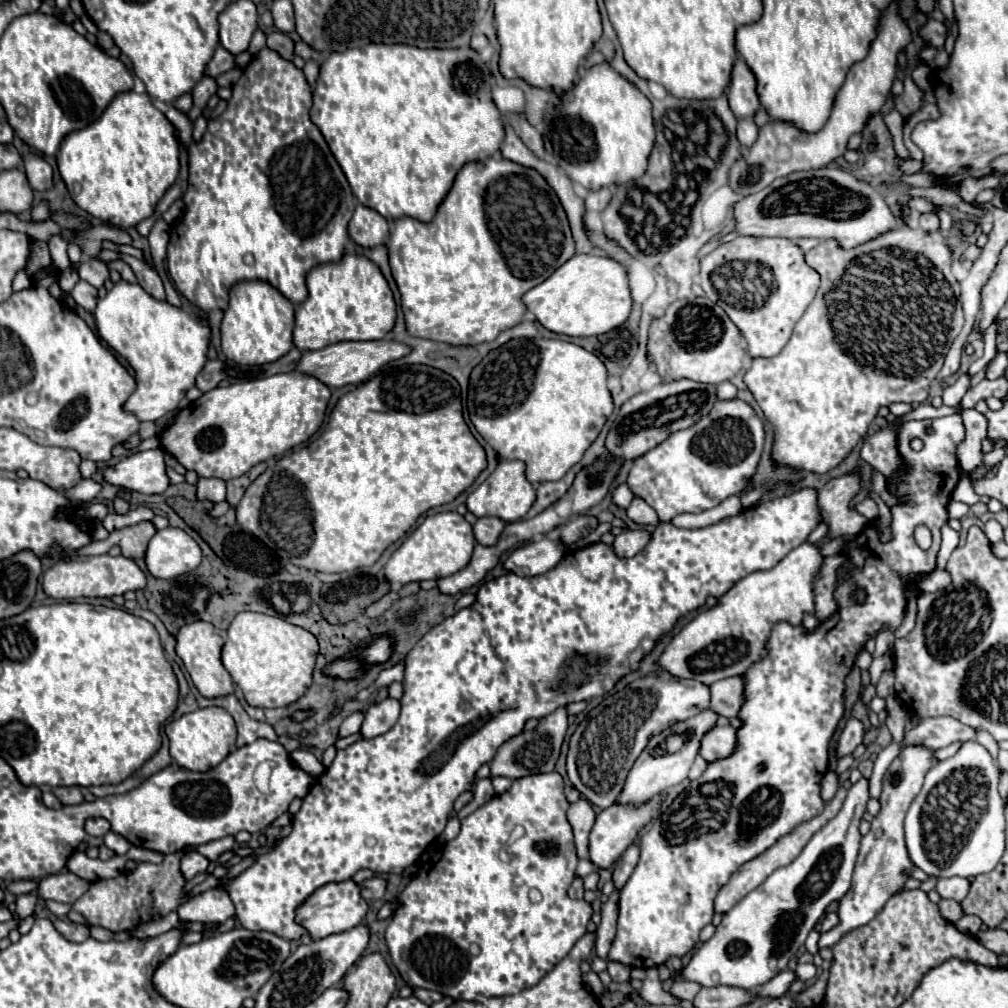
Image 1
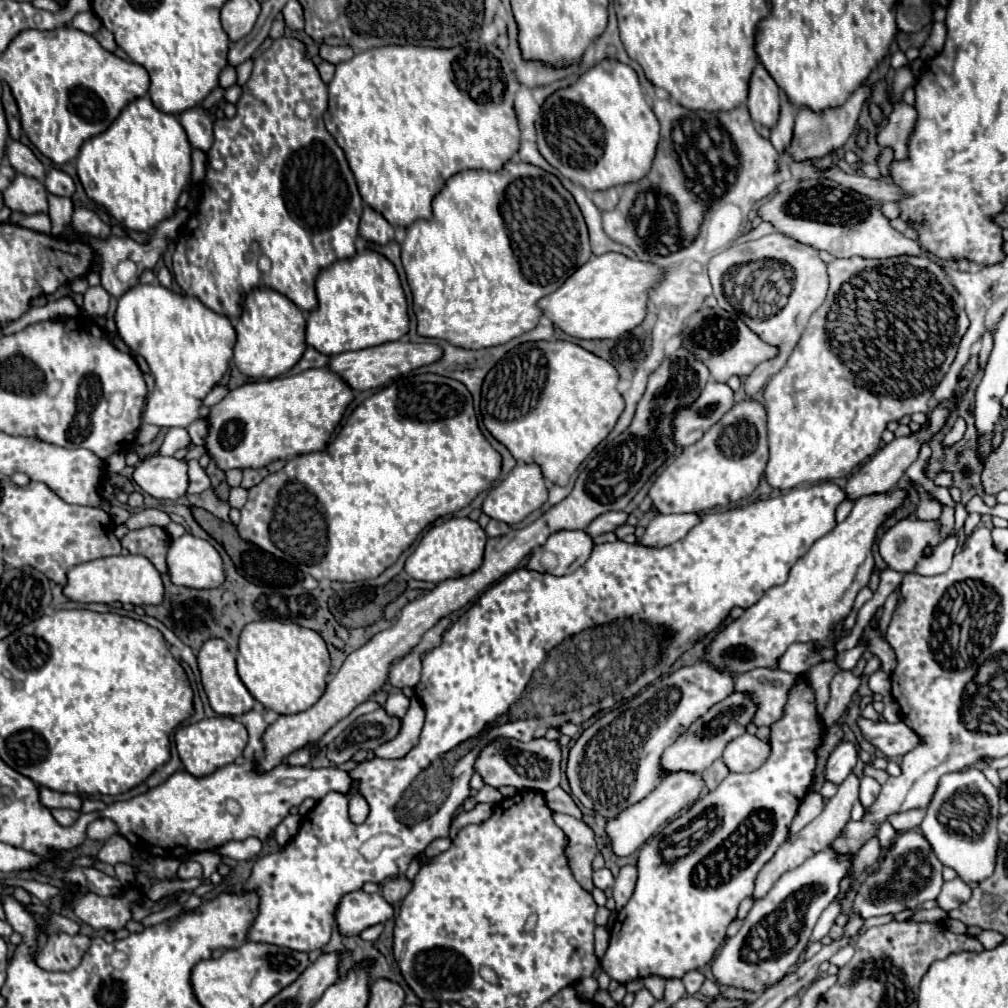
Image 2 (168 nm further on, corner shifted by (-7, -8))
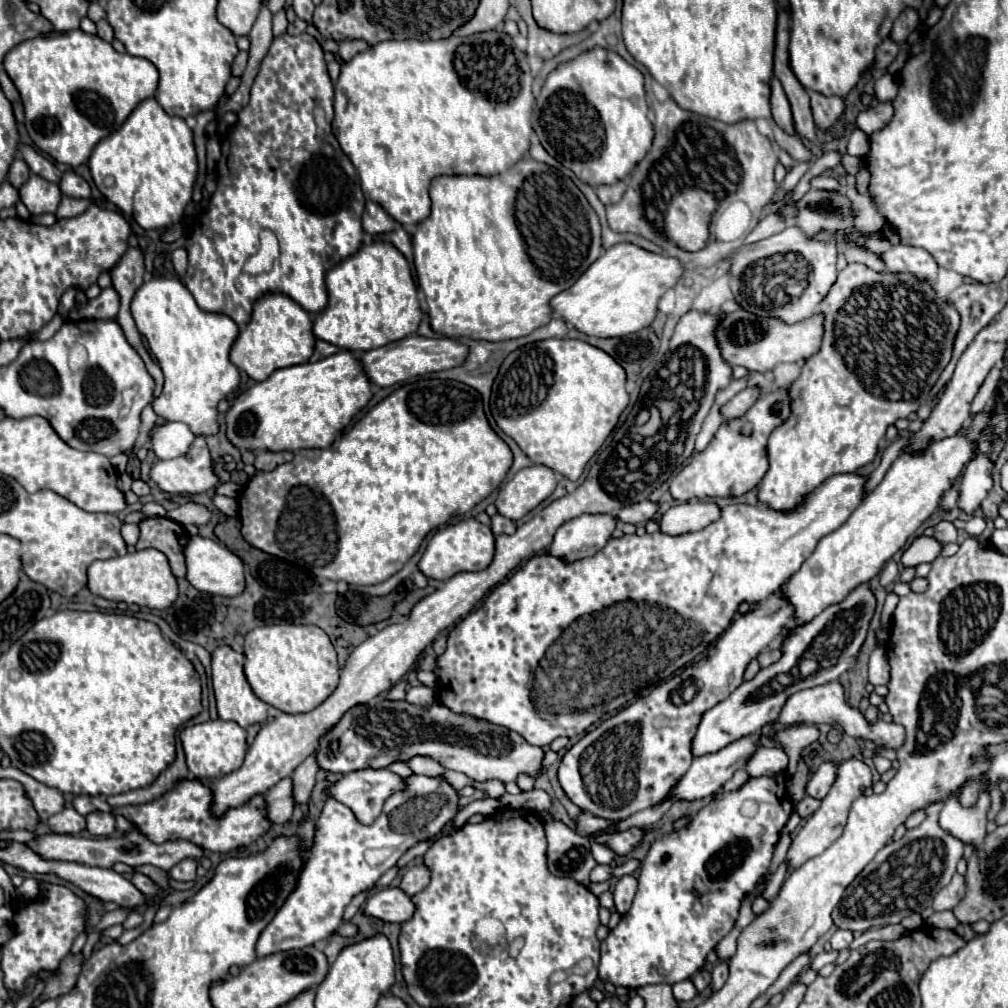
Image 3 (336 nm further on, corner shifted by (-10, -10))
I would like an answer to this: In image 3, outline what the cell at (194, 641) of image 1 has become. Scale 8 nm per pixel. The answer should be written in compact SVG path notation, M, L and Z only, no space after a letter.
M220 646L212 652L212 686L214 686L214 696L216 696L216 706L218 706L218 716L222 720L232 720L238 722L242 728L250 724L262 724L266 720L266 710L268 704L262 702L250 688L244 670L242 670L244 656L232 650L230 646Z

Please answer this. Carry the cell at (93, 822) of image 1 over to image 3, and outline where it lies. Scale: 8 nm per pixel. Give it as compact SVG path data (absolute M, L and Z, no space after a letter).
M92 812L86 816L86 822L88 822L88 832L92 836L112 836L116 830L116 820L112 814Z

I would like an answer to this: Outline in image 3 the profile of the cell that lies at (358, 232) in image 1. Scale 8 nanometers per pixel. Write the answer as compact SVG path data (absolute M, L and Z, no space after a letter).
M366 202L366 210L362 216L362 226L368 234L372 236L380 236L380 234L388 234L394 230L396 220L378 204L374 202Z

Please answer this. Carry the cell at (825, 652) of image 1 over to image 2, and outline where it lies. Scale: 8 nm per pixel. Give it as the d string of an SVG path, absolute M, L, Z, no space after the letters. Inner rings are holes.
M799 682L785 706L785 716L771 724L771 756L767 762L749 774L729 774L713 792L699 798L691 810L683 818L675 818L669 822L663 832L655 834L651 840L643 844L637 856L637 886L631 900L619 912L615 926L611 928L611 940L605 956L601 958L601 968L609 974L609 978L619 984L627 984L637 978L647 978L651 974L661 978L683 978L689 970L703 968L715 956L715 950L725 942L725 930L735 920L739 904L753 894L757 872L771 860L777 848L785 842L789 834L791 820L795 818L801 800L805 798L813 770L815 770L815 750L821 744L823 726L817 720L813 690ZM707 820L707 828L697 834L701 822ZM725 846L725 880L721 872L721 864L713 870L719 870L721 880L711 880L711 866L701 864L717 848Z

